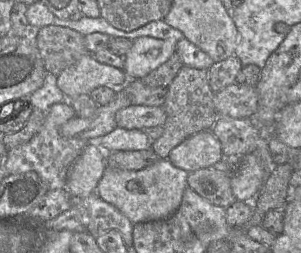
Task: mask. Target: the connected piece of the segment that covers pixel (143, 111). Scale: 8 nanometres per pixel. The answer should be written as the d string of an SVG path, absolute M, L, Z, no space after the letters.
M129 105L117 111L116 125L125 129L142 130L146 127L164 125L166 113L163 106Z

